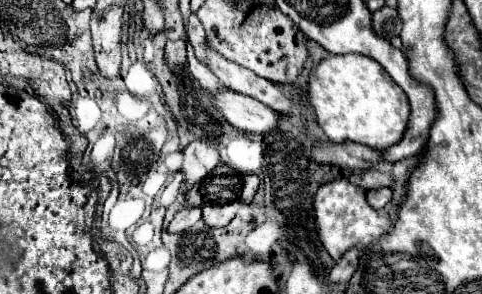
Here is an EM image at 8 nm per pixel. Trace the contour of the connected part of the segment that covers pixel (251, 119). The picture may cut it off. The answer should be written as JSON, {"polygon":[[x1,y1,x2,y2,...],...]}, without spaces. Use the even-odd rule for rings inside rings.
{"polygon":[[219,90,211,94,211,102,213,108,221,112,231,126,243,132,265,134,271,128,275,128,279,120,279,114,269,106,233,90]]}

